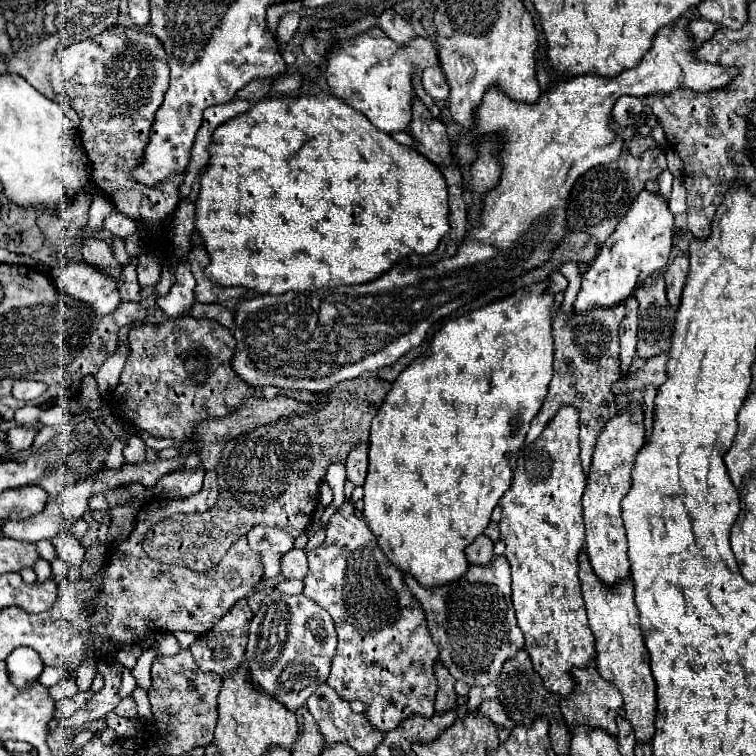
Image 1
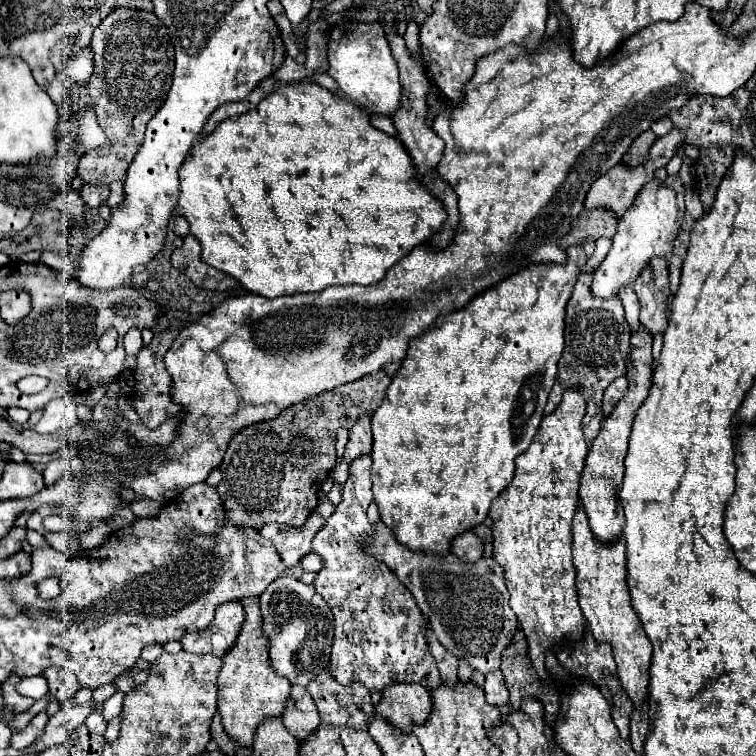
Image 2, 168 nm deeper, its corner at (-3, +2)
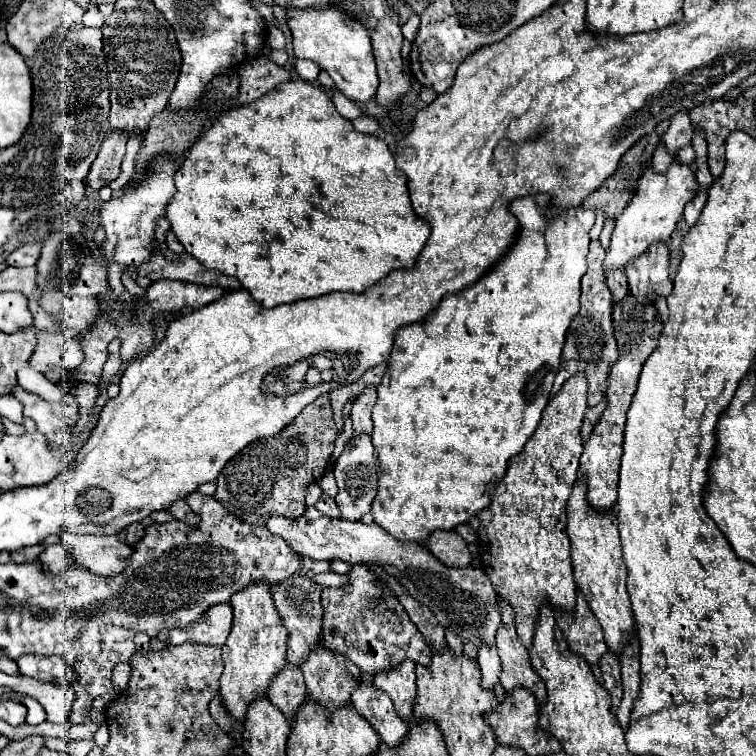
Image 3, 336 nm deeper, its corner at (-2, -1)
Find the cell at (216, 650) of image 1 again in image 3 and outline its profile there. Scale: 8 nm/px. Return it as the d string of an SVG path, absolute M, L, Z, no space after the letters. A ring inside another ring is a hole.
M228 603L212 605L206 613L190 625L190 629L164 629L158 633L158 641L168 645L180 645L184 641L208 643L222 647L232 629L232 609Z

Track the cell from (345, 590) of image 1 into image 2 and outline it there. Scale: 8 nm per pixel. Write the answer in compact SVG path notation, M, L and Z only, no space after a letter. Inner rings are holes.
M361 456L349 466L349 480L343 486L343 498L335 508L335 512L331 514L331 518L327 520L327 524L323 526L323 530L315 534L311 546L311 552L323 558L323 568L317 572L313 582L315 592L323 596L323 600L331 606L335 616L335 640L333 640L329 670L333 678L343 686L349 686L351 682L359 682L367 686L371 692L379 692L379 694L383 694L391 684L411 684L411 682L421 684L431 692L441 686L441 676L427 642L427 630L429 630L427 618L423 618L423 612L419 610L413 594L403 586L403 582L399 582L399 578L395 578L393 570L387 564L371 558L367 554L365 544L361 542L361 538L369 538L373 532L373 526L365 514L367 506L373 502L369 470L371 470L371 456Z

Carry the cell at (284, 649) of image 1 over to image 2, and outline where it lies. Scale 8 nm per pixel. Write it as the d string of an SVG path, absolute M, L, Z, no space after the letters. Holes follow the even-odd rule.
M289 576L277 578L261 594L261 614L263 636L269 642L269 660L279 676L287 678L291 684L307 686L311 678L317 678L317 674L329 666L335 620L331 608L313 586Z

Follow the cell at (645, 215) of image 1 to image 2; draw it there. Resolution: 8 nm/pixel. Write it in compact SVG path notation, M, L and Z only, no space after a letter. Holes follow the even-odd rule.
M667 176L667 180L663 182L651 180L647 186L643 186L631 208L619 218L611 250L593 272L591 292L597 298L617 296L617 292L623 286L635 282L635 278L643 272L643 268L647 266L647 262L651 262L651 258L655 256L671 258L673 240L679 234L683 214L685 214L685 200L683 200L683 182L679 176Z

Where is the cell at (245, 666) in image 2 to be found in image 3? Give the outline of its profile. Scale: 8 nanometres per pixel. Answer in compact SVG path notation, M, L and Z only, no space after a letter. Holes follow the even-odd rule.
M260 581L258 585L248 585L242 593L234 593L230 599L234 623L222 647L224 671L220 677L220 697L228 711L240 721L244 721L250 701L254 701L254 697L266 697L268 685L280 673L282 665L286 665L288 633L282 625L282 617L278 617L278 609L274 609L272 595L272 585L262 585Z

